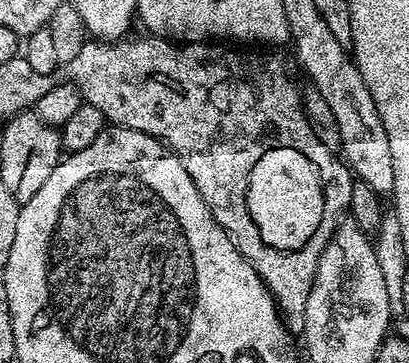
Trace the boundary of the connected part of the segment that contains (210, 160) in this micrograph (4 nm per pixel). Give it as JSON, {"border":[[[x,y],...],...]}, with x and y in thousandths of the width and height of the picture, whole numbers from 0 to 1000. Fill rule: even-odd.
{"border":[[[389,102],[323,105],[210,113],[200,135],[191,135],[188,152],[152,179],[154,215],[178,229],[198,275],[244,303],[267,342],[357,366],[403,394],[430,424],[455,477],[465,477],[465,499],[474,499],[484,532],[494,532],[494,554],[504,554],[523,609],[543,620],[592,708],[611,719],[636,771],[655,788],[655,804],[685,848],[694,887],[714,906],[741,904],[748,818],[758,818],[758,796],[768,785],[778,708],[822,639],[822,617],[851,592],[866,485],[848,449],[826,433],[824,419],[797,410],[778,377],[768,377],[768,355],[743,309],[736,242],[724,242],[721,223],[704,209],[680,154],[643,152],[636,135],[579,135],[567,124],[531,124],[518,113],[438,118]],[[672,405],[724,410],[746,424],[775,460],[785,493],[795,554],[785,617],[778,620],[773,647],[724,691],[682,691],[645,672],[604,573],[604,504],[614,468],[645,421]]]}

